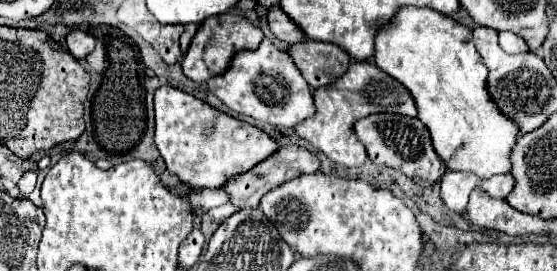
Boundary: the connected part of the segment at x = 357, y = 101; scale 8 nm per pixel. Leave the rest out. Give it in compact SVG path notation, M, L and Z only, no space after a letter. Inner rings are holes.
M352 62L348 72L338 78L334 84L326 88L318 88L314 92L316 114L304 122L300 122L294 130L300 138L310 142L316 150L324 152L332 162L342 166L362 166L368 158L362 142L354 134L354 122L374 112L386 112L392 104L394 112L406 116L418 116L418 108L414 106L412 94L386 72L378 70L374 62Z

